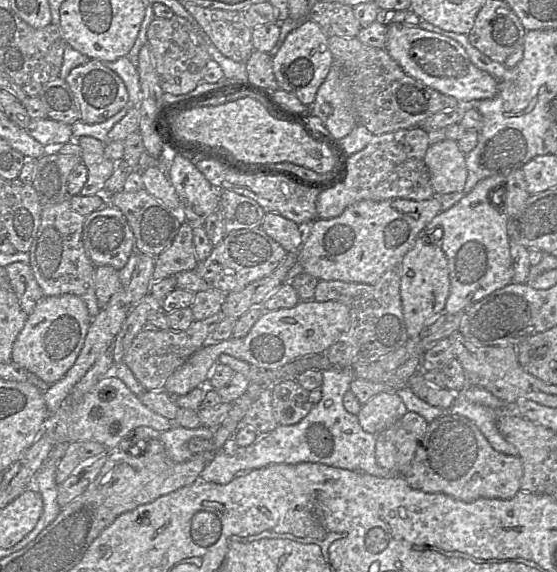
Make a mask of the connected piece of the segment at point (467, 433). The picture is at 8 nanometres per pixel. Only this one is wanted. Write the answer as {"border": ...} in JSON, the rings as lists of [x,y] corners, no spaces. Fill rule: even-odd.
{"border":[[[445,415],[429,423],[410,466],[400,476],[414,489],[443,493],[464,502],[510,499],[521,490],[523,465],[519,456],[494,450],[471,420],[458,415]]]}

